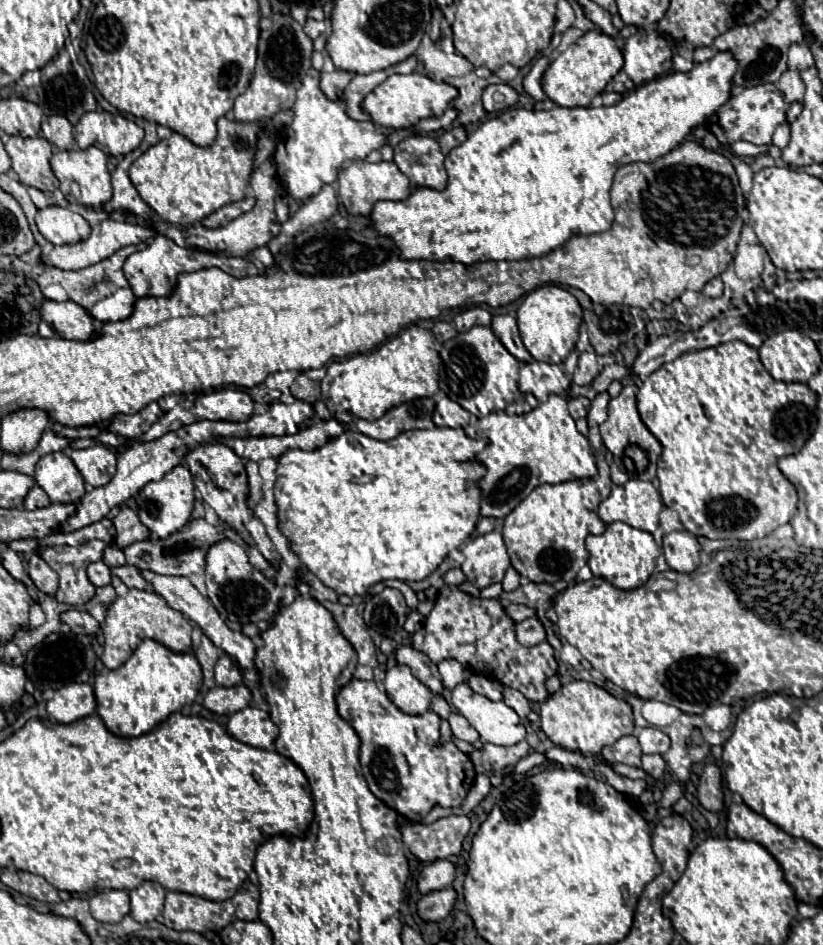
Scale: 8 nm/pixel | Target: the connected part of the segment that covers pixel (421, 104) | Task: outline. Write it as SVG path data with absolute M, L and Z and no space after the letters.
M422 73L390 75L384 83L380 83L374 91L370 91L362 99L362 109L372 117L374 123L386 129L406 129L426 117L434 117L434 115L440 117L440 113L444 113L444 109L454 101L456 95L458 95L456 87L448 83L432 81Z

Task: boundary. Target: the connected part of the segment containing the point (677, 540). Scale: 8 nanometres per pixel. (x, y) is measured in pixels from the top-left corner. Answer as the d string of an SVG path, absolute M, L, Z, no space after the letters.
M672 531L662 537L664 557L670 569L692 573L700 561L700 543L688 531Z

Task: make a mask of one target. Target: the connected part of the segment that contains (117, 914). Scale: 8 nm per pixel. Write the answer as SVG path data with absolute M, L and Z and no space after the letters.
M100 891L90 899L92 915L102 923L120 923L130 913L128 891Z

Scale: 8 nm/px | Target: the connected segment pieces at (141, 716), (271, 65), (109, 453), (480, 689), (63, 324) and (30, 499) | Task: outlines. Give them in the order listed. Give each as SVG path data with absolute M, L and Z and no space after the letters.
M144 639L124 665L96 675L96 711L104 725L118 737L138 737L166 721L170 713L192 705L200 687L202 667L194 653L176 653L154 639Z
M272 15L270 31L260 33L258 43L258 63L254 69L254 79L244 95L234 101L234 119L238 123L256 123L274 117L282 109L290 109L296 99L296 91L310 69L312 39L302 31L302 25L290 15Z
M106 445L74 449L70 453L70 459L78 467L84 481L92 487L106 485L116 473L116 453Z
M474 673L468 679L468 685L470 685L470 689L474 693L486 695L492 701L500 701L502 699L502 685L500 685L500 681L492 679L492 677L486 677L484 673Z
M44 299L40 307L42 319L62 337L62 339L92 339L96 329L94 329L94 319L88 315L88 311L74 301L48 301Z
M34 485L30 491L28 491L28 495L26 495L26 499L24 499L24 509L38 509L38 507L48 507L50 505L50 499L48 499L48 495L38 487L38 485Z

